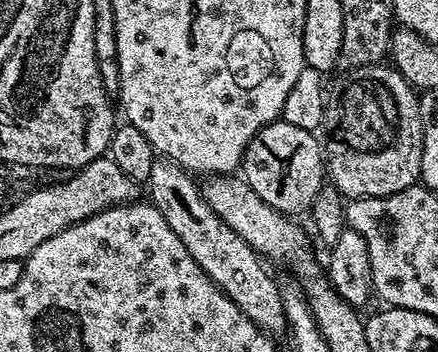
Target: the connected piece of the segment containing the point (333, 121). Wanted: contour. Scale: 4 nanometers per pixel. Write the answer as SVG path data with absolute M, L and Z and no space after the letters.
M385 63L369 64L363 68L351 68L341 73L342 77L329 85L326 94L326 119L324 121L324 163L328 169L328 180L333 187L350 200L360 200L364 196L391 196L405 188L415 187L422 174L422 119L418 109L418 96L409 82L399 74L398 69Z

